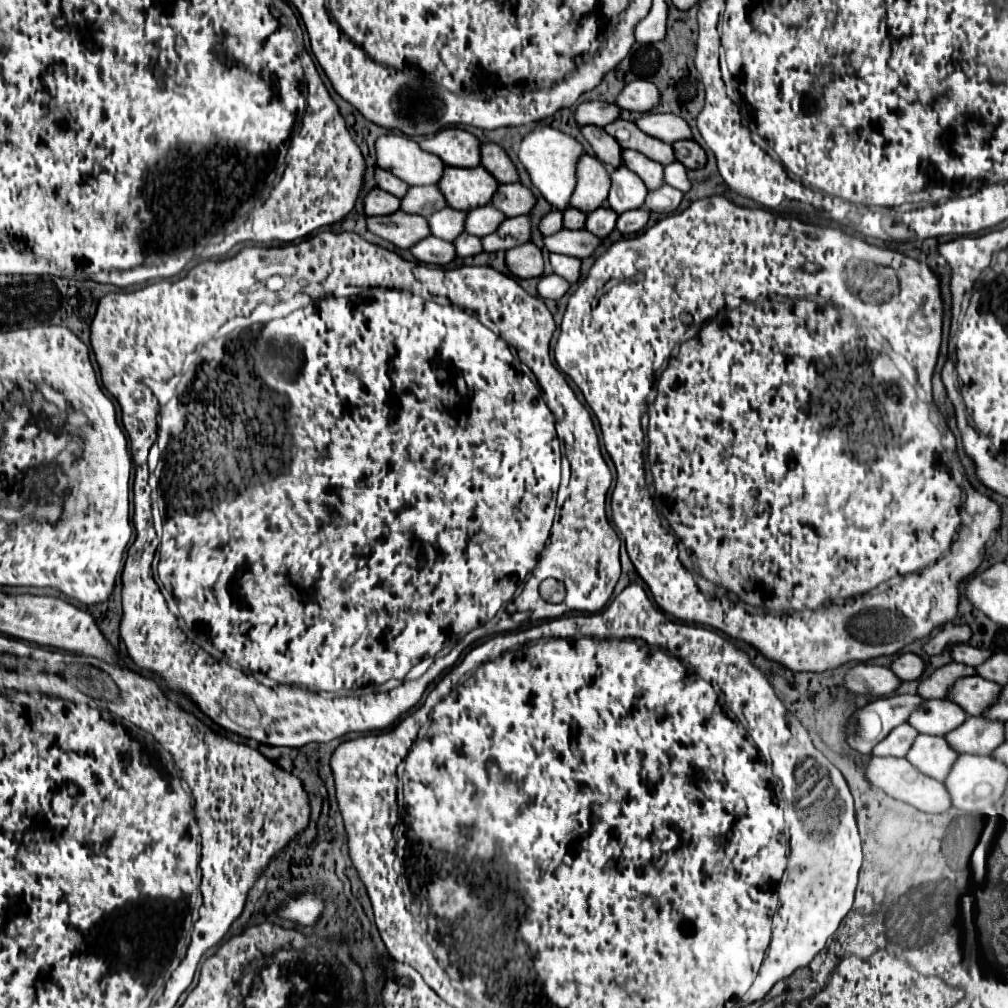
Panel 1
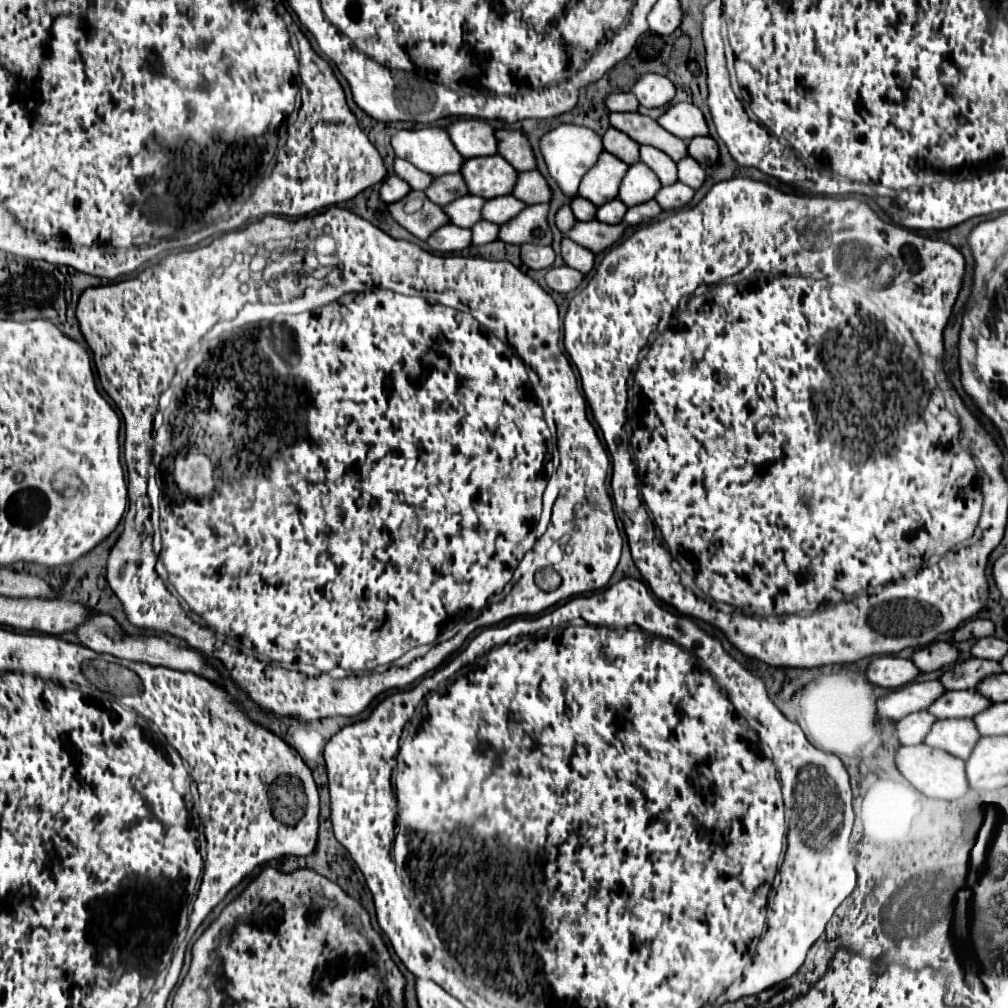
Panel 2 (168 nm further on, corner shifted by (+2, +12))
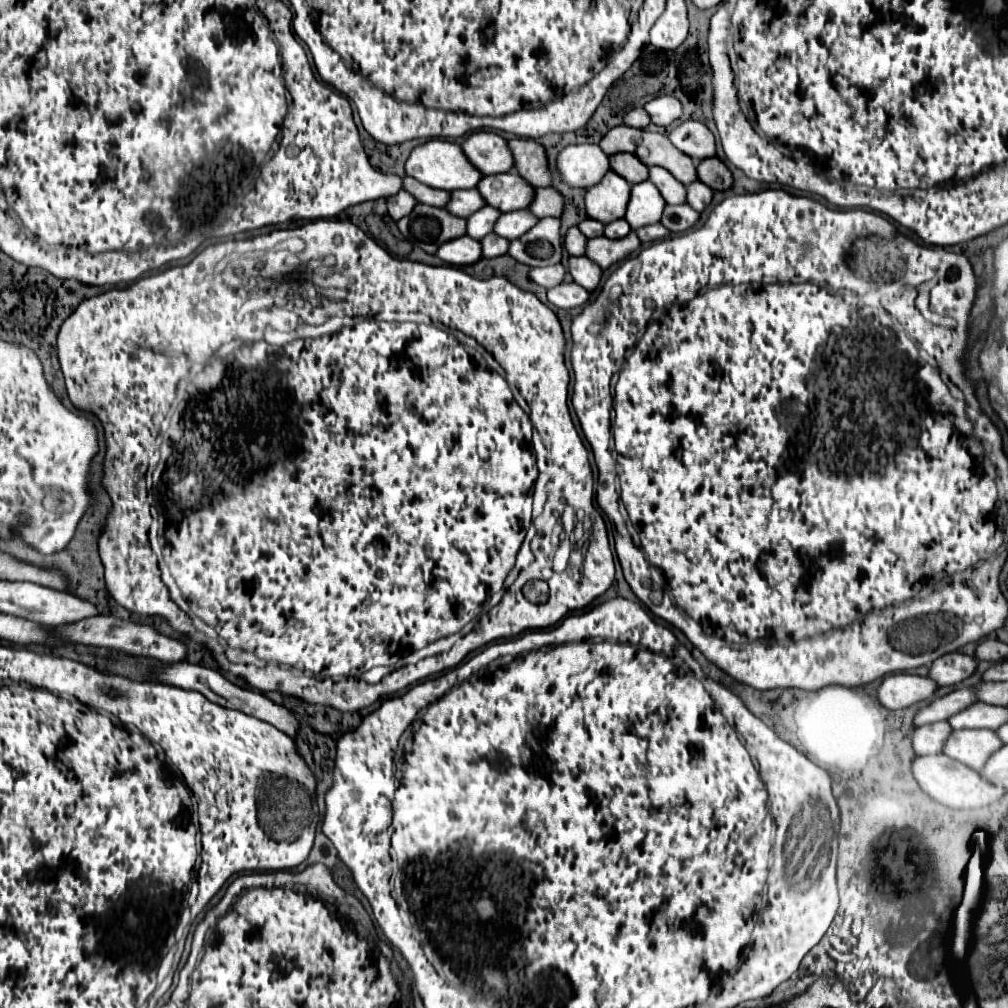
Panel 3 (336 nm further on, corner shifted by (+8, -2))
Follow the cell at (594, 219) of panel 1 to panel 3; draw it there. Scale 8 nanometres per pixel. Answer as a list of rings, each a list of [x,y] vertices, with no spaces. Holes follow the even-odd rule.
[[[617,219],[617,221],[609,223],[609,225],[605,225],[605,237],[609,237],[609,239],[621,239],[629,231],[631,231],[631,227],[629,227],[629,223],[625,219]]]

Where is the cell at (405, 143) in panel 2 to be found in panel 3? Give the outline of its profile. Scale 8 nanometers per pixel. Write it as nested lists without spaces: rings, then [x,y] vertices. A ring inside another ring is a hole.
[[[433,139],[425,145],[419,145],[411,151],[407,163],[405,163],[405,173],[409,177],[415,177],[417,181],[435,187],[435,189],[445,189],[445,191],[459,191],[459,189],[473,189],[481,181],[481,171],[465,159],[465,153],[461,151],[461,145],[445,141],[445,139]]]

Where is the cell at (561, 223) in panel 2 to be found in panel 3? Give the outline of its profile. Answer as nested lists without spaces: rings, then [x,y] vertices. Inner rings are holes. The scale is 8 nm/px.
[[[571,227],[565,235],[565,249],[569,251],[569,255],[585,255],[585,247],[587,247],[587,237],[581,235],[581,231],[577,227]]]

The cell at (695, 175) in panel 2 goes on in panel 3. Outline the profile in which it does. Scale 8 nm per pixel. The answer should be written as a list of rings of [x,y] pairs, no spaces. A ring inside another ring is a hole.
[[[695,181],[691,185],[687,185],[687,203],[695,209],[695,211],[703,211],[713,199],[713,189],[707,187],[701,181]]]

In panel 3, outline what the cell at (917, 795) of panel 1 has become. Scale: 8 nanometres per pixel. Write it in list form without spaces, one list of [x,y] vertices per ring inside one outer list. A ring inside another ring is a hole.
[[[933,753],[933,755],[917,755],[913,761],[913,775],[919,783],[919,787],[929,793],[935,801],[951,807],[951,809],[977,809],[985,807],[997,799],[1001,799],[1007,791],[1001,787],[993,787],[987,779],[981,779],[979,771],[965,767],[963,763],[957,763],[955,759],[949,759],[943,753]]]

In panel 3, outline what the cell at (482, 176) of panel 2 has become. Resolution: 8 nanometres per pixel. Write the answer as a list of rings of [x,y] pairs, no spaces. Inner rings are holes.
[[[513,173],[487,175],[479,181],[477,189],[491,207],[501,209],[503,213],[527,209],[535,191],[535,187],[531,187],[521,175]]]

